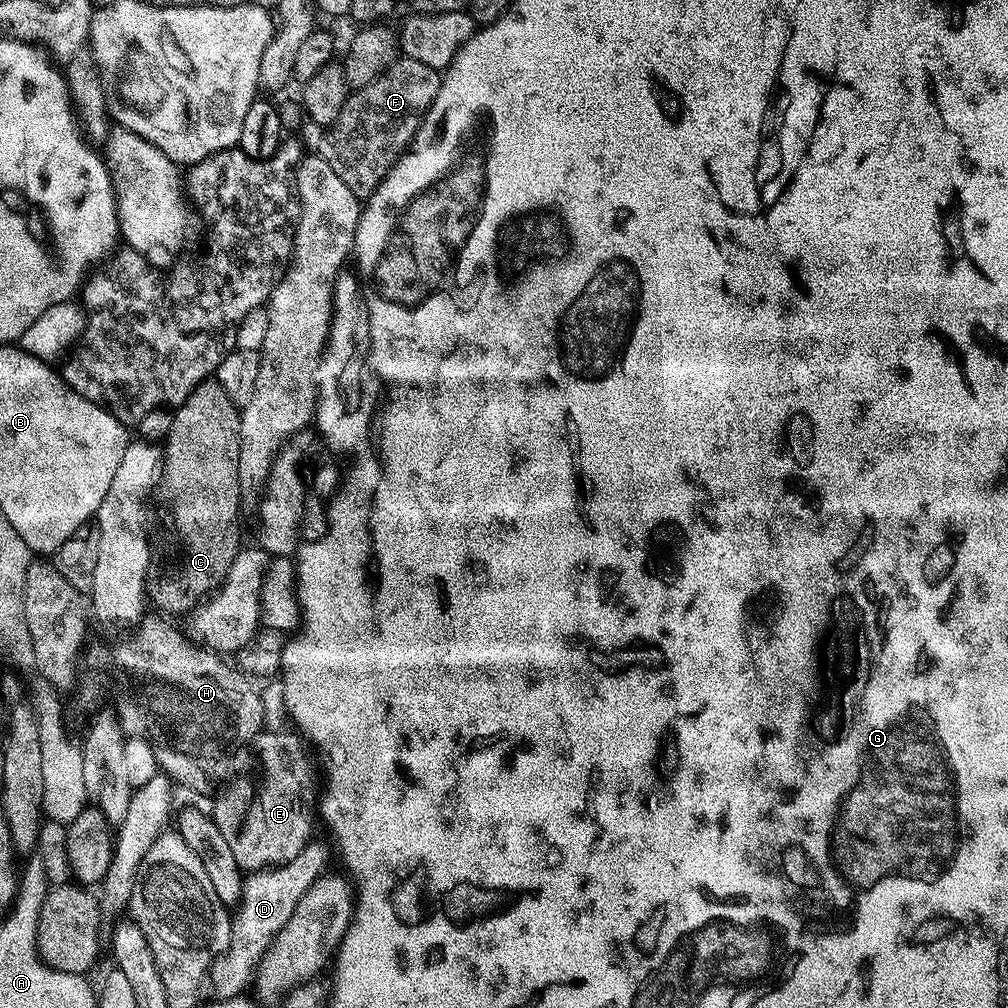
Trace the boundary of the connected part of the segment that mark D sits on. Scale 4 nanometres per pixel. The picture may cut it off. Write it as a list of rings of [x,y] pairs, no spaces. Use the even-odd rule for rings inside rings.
[[[310,842],[290,862],[278,868],[268,868],[263,872],[253,872],[244,876],[244,888],[240,891],[240,903],[235,905],[230,930],[230,943],[226,950],[213,960],[208,967],[206,988],[212,991],[212,1000],[234,1000],[241,995],[244,987],[251,985],[254,971],[260,963],[264,951],[271,946],[272,940],[290,922],[294,906],[310,890],[310,886],[319,876],[325,875],[324,862],[328,858],[323,846]]]

